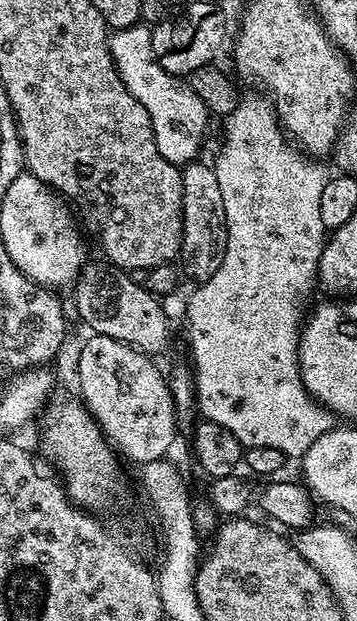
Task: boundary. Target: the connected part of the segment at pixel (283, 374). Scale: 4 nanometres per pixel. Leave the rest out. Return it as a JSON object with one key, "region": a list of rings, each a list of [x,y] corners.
{"region":[[[243,96],[236,111],[224,119],[226,130],[212,168],[224,198],[228,243],[224,263],[220,263],[216,275],[201,282],[186,305],[186,333],[194,356],[194,388],[201,416],[228,427],[246,449],[276,447],[287,458],[298,459],[336,425],[334,414],[319,405],[304,387],[298,369],[298,340],[311,304],[310,291],[316,287],[320,255],[328,240],[324,219],[320,219],[320,198],[331,174],[326,173],[321,160],[311,159],[292,143],[278,122],[273,104],[265,96],[257,96]]]}

